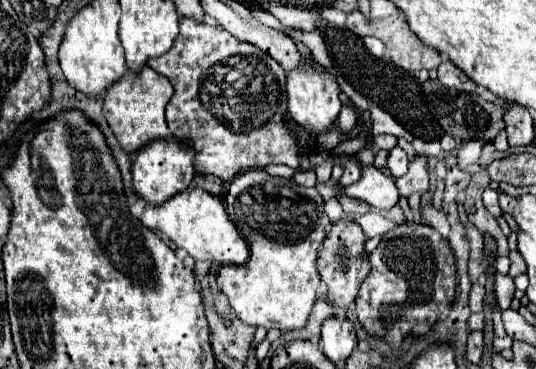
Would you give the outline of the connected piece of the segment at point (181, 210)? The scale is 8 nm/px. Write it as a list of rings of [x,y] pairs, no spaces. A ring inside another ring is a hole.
[[[188,187],[182,193],[170,197],[162,205],[146,205],[140,221],[146,227],[164,233],[168,239],[176,243],[176,247],[184,249],[194,259],[232,263],[232,265],[242,265],[248,259],[246,239],[238,233],[236,225],[228,219],[222,201],[218,197],[212,197],[208,191],[200,187]]]

